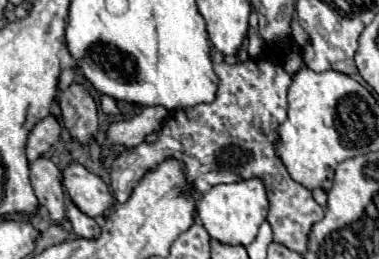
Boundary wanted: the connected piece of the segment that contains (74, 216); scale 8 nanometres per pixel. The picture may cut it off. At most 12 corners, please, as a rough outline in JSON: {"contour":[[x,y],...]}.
{"contour":[[73,203],[67,217],[73,231],[83,239],[99,237],[101,227],[95,219],[81,213]]}

